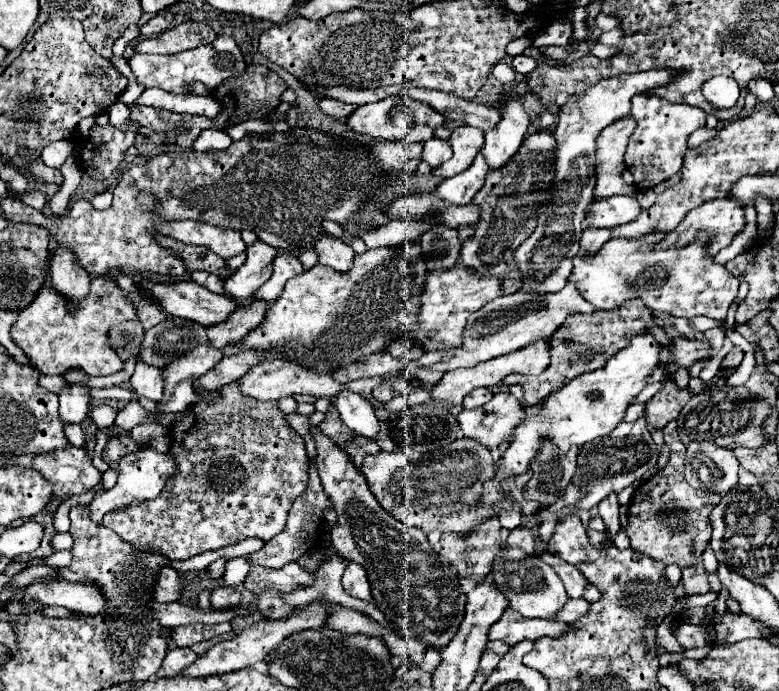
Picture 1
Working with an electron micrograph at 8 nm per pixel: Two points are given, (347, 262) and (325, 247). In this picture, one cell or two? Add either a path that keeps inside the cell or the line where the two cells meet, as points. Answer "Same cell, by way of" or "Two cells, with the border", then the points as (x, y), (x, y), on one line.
Same cell, by way of (332, 260)

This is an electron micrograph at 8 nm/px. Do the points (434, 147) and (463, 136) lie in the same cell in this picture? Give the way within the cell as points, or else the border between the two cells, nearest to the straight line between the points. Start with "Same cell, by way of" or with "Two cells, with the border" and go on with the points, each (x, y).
Two cells, with the border (432, 169), (437, 168), (437, 166), (453, 157), (454, 149), (448, 140)

